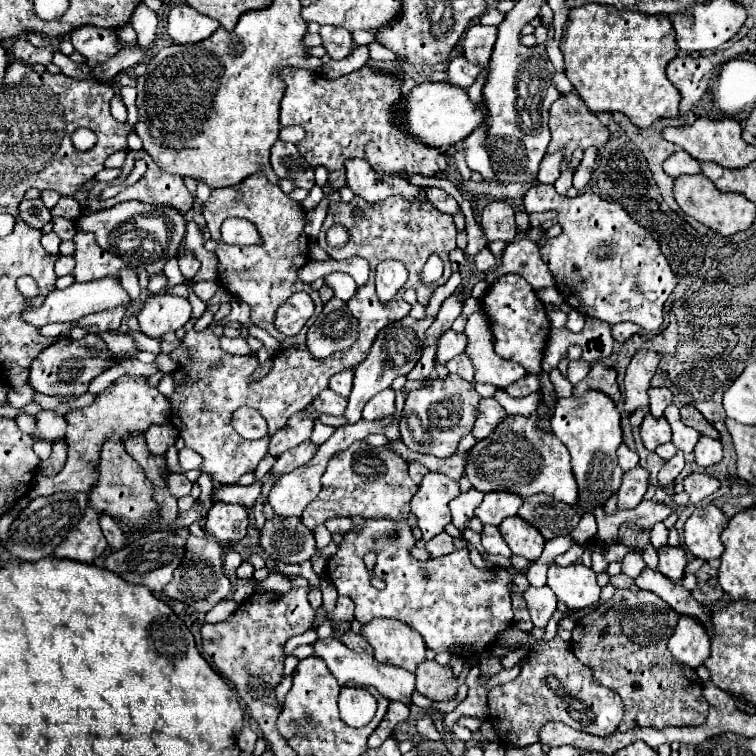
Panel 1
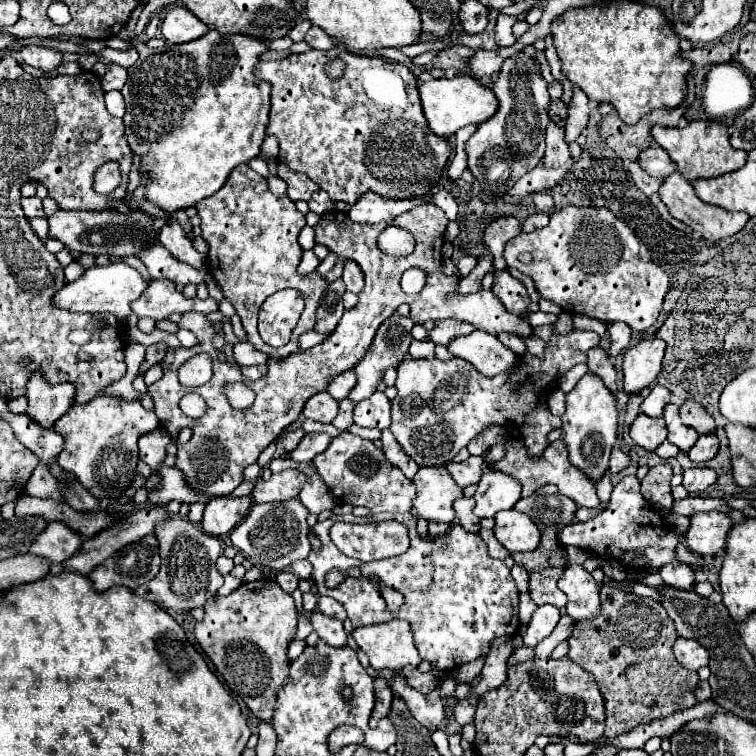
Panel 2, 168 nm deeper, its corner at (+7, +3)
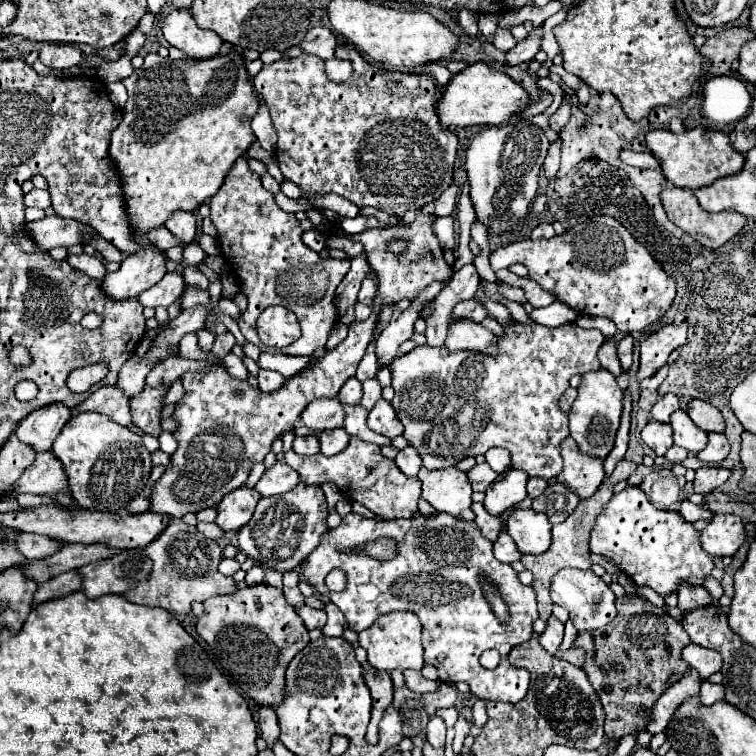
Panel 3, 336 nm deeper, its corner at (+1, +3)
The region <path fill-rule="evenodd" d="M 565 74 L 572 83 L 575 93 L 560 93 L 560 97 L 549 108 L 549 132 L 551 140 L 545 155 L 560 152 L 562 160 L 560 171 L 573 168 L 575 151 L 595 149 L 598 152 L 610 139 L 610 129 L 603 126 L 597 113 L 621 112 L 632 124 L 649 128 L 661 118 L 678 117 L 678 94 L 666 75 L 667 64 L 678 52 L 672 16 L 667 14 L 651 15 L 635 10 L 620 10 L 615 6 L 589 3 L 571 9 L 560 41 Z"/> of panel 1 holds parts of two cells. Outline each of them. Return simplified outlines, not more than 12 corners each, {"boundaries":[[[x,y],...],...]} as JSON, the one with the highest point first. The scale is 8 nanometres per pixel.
{"boundaries":[[[584,4],[560,50],[591,112],[679,116],[672,16]],[[560,93],[549,108],[545,155],[599,152],[611,134],[576,93]]]}

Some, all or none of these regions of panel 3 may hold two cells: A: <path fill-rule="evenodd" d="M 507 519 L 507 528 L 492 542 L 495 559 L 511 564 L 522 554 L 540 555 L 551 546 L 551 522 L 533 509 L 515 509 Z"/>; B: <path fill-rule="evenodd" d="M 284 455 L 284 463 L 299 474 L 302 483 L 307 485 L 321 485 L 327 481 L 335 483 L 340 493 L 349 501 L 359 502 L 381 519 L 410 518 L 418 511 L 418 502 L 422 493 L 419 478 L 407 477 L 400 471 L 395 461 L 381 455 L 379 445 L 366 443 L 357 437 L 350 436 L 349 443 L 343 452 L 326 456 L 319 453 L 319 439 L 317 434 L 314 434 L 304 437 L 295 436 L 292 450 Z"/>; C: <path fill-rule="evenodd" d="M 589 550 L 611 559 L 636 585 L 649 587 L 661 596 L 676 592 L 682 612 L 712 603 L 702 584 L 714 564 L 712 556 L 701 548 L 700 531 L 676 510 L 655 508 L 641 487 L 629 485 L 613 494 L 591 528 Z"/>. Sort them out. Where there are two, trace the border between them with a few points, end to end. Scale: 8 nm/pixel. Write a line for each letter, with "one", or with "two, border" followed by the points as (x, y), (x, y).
A: two, border (506, 530), (514, 542), (521, 554)
B: two, border (291, 450), (300, 455), (319, 453)
C: two, border (701, 585), (682, 582), (676, 588), (676, 592)

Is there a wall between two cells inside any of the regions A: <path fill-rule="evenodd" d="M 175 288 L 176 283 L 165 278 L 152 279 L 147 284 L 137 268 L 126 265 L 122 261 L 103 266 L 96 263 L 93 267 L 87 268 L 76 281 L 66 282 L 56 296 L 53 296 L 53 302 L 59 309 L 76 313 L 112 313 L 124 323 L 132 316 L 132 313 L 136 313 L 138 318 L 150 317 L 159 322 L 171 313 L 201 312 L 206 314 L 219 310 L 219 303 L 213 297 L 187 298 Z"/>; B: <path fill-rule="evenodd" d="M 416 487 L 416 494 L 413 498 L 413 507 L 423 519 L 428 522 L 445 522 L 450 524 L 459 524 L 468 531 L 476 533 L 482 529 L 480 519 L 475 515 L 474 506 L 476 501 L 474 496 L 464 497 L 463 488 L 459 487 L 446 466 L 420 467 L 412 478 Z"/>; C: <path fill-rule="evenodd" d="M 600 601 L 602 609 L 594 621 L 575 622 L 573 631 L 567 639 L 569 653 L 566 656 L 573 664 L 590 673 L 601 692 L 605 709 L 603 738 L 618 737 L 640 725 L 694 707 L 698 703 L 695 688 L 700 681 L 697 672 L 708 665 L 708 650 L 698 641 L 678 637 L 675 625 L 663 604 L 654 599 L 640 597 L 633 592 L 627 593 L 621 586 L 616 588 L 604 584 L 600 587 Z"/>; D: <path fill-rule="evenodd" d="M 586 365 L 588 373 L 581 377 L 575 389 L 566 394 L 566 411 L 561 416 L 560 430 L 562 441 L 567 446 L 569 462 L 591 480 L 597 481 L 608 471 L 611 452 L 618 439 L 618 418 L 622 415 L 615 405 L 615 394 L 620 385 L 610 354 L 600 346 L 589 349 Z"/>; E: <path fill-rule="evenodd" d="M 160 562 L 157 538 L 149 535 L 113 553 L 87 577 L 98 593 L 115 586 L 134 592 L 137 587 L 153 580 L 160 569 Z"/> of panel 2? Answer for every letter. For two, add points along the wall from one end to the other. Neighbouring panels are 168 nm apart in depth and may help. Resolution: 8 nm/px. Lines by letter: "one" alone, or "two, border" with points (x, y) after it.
A: two, border (148, 284), (130, 304), (132, 312)
B: two, border (463, 497), (459, 497), (452, 504), (456, 523)
C: two, border (678, 637), (672, 646), (674, 659), (678, 664), (696, 672)
D: two, border (588, 372), (597, 375), (614, 394)
E: one

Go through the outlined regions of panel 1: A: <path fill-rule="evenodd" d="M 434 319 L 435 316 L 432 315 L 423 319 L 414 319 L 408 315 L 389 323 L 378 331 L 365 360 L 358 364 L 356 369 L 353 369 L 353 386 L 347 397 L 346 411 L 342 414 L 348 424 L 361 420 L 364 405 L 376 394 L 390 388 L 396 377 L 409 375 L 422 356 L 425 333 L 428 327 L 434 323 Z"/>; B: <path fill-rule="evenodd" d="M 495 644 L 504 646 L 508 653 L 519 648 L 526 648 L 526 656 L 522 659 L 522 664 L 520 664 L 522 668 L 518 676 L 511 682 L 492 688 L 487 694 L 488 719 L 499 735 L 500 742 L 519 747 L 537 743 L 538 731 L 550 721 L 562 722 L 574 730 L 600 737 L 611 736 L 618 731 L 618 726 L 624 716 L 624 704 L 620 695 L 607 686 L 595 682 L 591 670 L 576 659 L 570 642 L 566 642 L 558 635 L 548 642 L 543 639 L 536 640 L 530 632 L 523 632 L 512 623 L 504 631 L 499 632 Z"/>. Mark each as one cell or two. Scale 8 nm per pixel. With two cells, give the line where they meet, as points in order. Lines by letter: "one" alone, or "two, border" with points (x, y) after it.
A: one
B: one

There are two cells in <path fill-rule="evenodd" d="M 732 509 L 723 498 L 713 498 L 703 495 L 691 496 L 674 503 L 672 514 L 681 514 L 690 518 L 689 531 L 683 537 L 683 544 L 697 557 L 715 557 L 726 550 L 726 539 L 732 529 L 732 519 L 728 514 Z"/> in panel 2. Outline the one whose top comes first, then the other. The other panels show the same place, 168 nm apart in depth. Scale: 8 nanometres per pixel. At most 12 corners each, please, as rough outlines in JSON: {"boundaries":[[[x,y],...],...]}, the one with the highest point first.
{"boundaries":[[[691,496],[674,503],[672,514],[732,509],[723,498]],[[695,513],[683,544],[697,557],[726,550],[732,519]]]}

